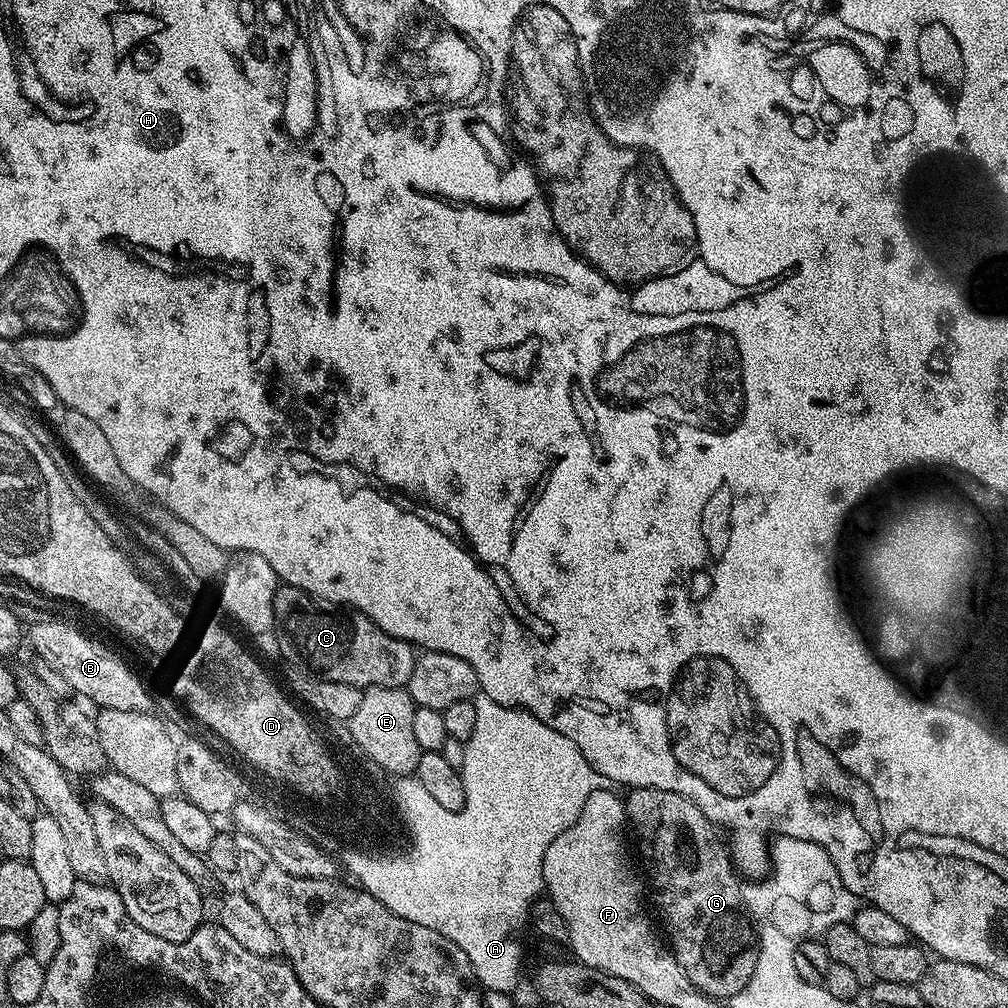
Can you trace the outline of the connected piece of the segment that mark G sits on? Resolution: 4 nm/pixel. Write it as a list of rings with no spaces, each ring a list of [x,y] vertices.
[[[634,788],[627,794],[624,808],[628,812],[628,824],[640,839],[641,854],[648,859],[652,892],[656,895],[656,908],[660,911],[659,923],[676,961],[682,970],[686,970],[686,978],[690,978],[699,992],[713,998],[731,998],[746,986],[746,982],[750,982],[750,974],[754,974],[754,966],[758,962],[760,945],[754,917],[744,903],[741,877],[729,849],[727,852],[720,841],[717,825],[708,820],[694,802],[682,798],[682,794],[657,788]]]

